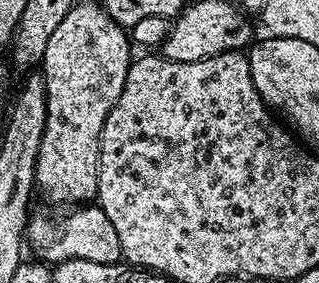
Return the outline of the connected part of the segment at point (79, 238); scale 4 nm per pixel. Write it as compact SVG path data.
M88 203L83 207L72 207L68 217L33 216L26 226L26 241L37 258L48 263L67 261L69 257L81 257L87 261L97 261L107 265L117 264L121 260L118 234L106 219L99 204Z

